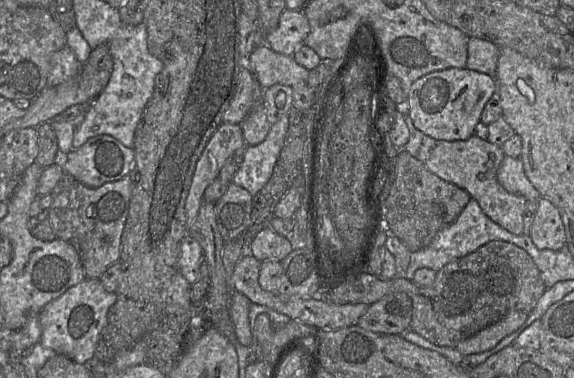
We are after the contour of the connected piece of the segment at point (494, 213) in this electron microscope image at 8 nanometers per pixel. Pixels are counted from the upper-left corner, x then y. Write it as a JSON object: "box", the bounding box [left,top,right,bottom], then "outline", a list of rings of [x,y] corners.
{"box":[424,135,528,235],"outline":[[[473,135],[467,140],[439,141],[424,163],[436,176],[466,190],[495,223],[514,235],[524,235],[524,211],[528,200],[508,192],[497,178],[505,156],[500,146]]]}

